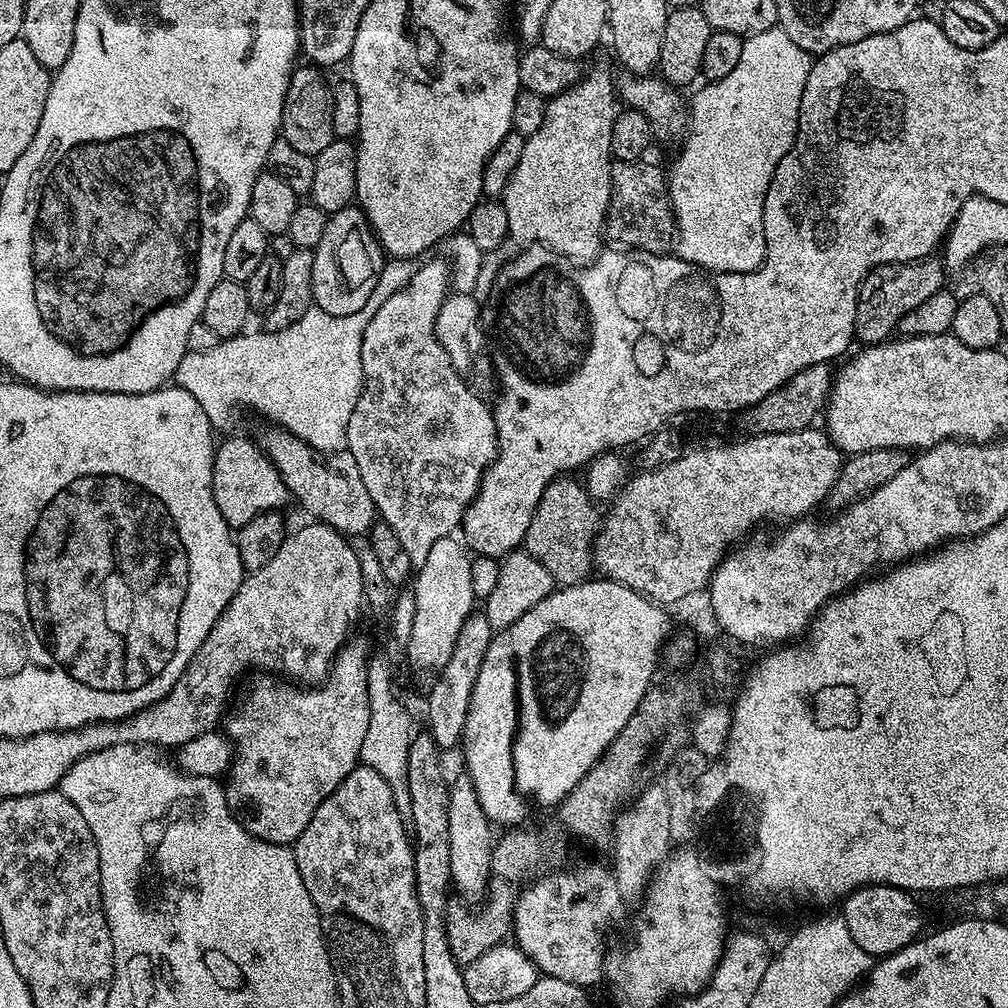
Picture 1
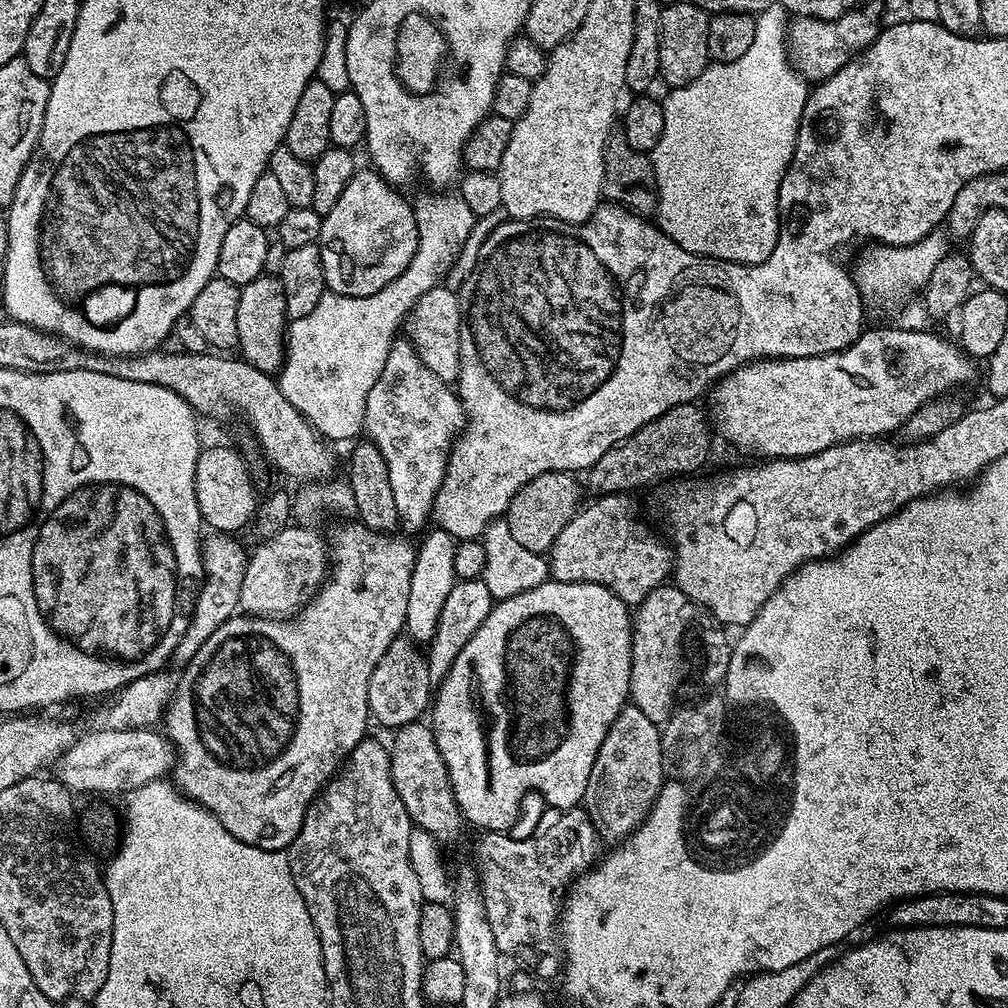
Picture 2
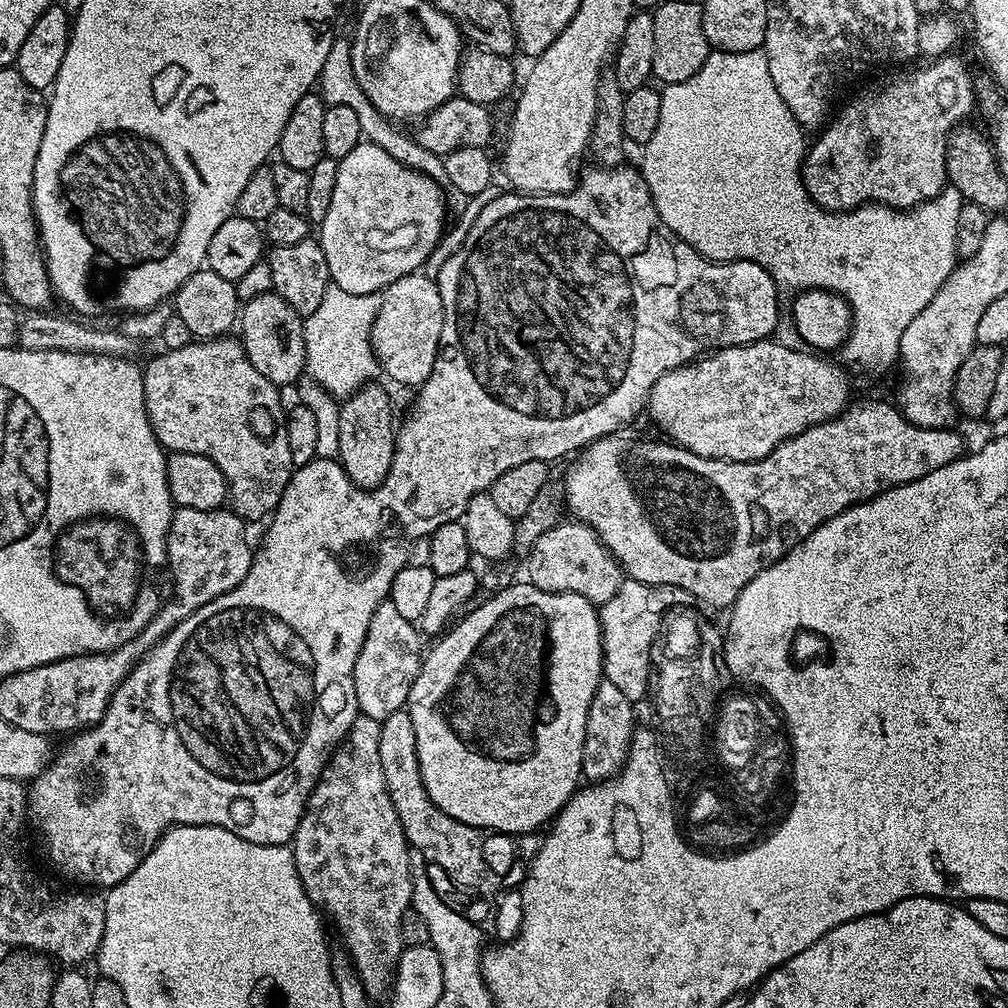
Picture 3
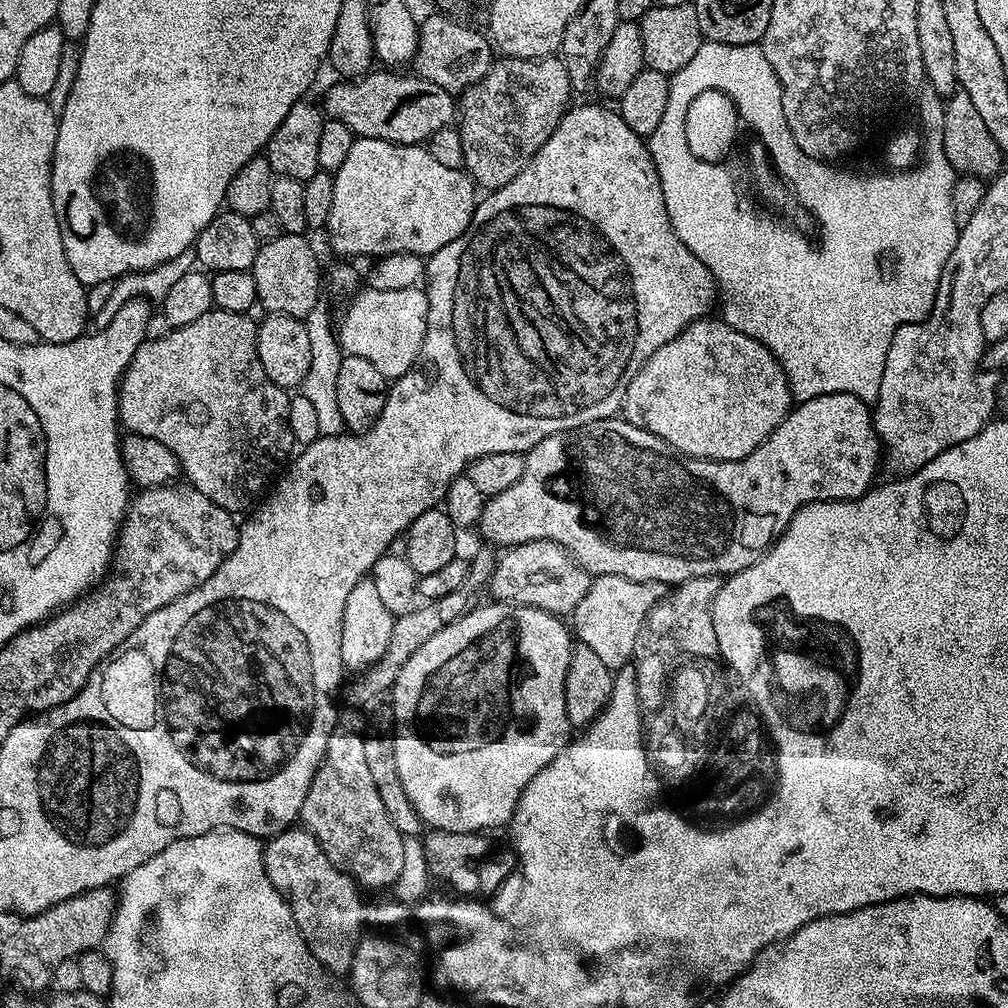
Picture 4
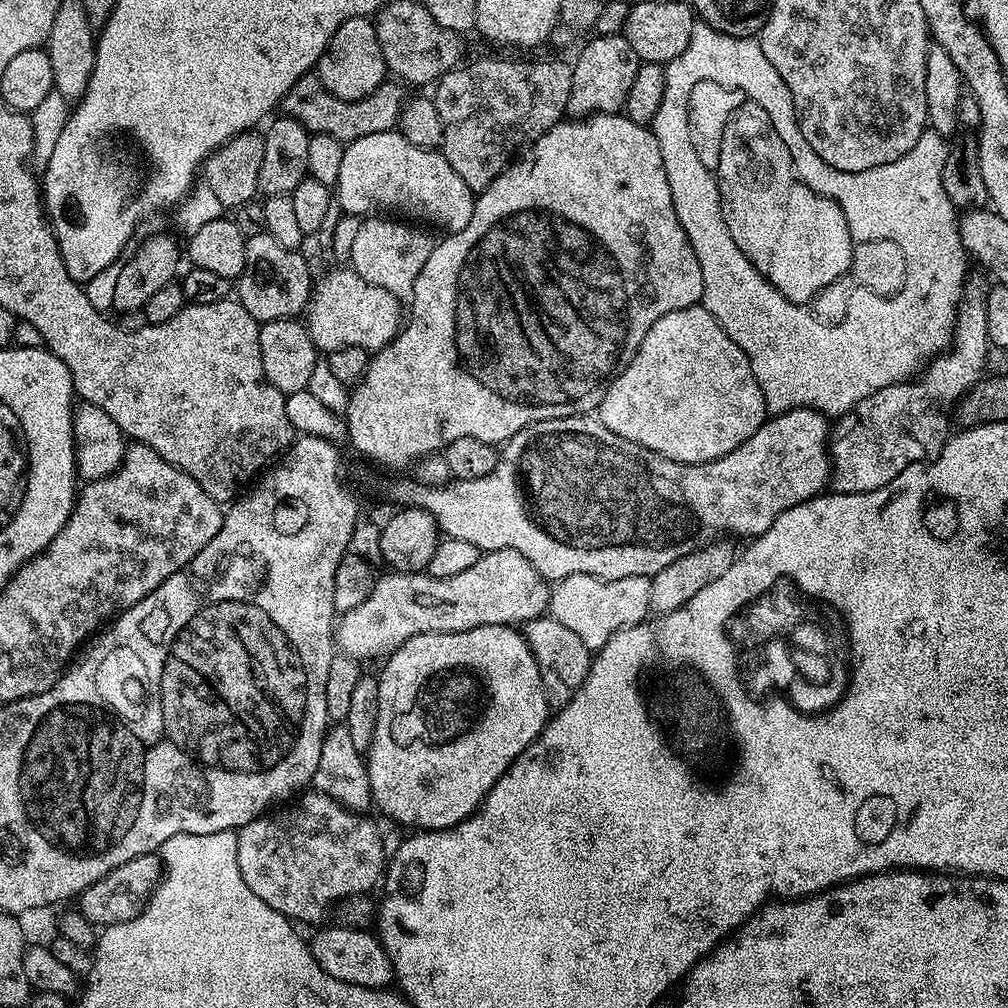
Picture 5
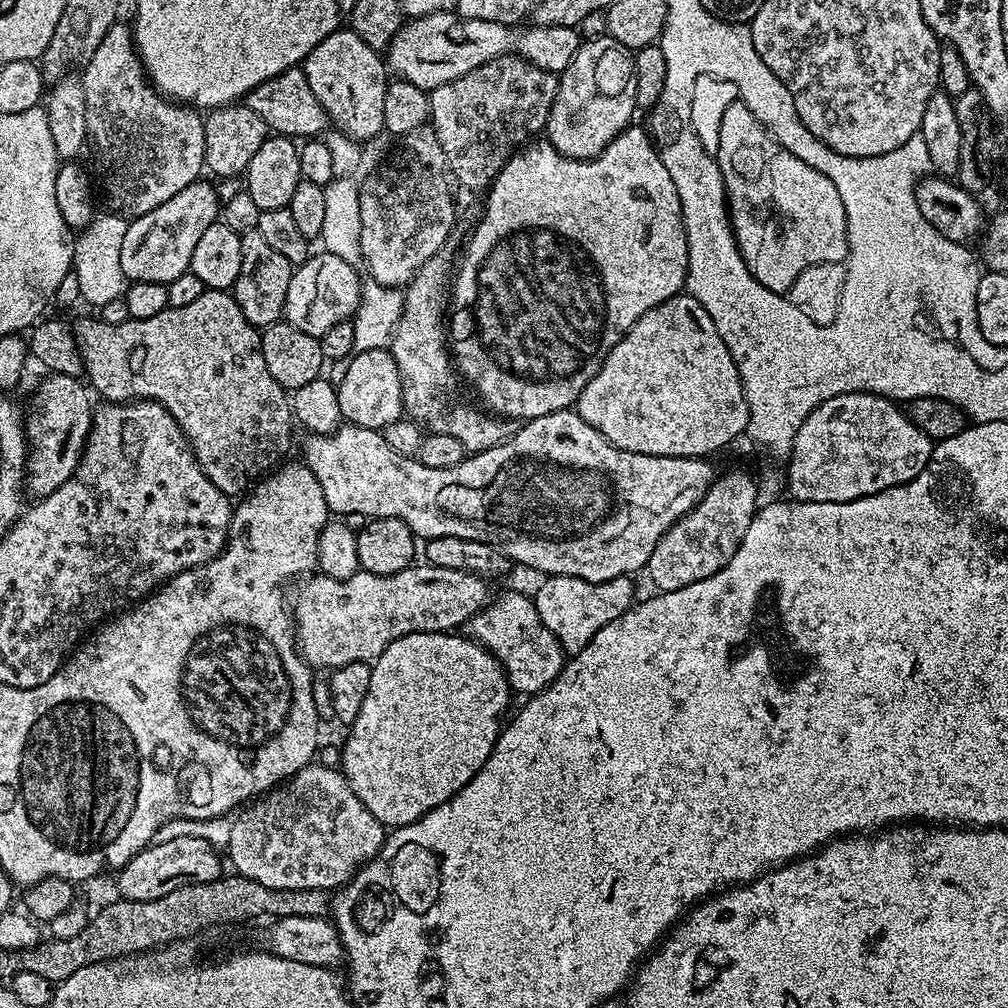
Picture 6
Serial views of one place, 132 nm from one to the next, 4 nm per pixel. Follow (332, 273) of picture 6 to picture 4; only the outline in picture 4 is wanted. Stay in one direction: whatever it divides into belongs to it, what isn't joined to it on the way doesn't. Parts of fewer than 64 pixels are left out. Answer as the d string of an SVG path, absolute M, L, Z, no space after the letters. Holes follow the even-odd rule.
M368 286L363 290L351 297L352 305L344 312L344 321L338 327L340 347L347 355L374 362L385 380L395 382L414 366L422 350L422 338L426 338L428 293L420 286L402 290L378 290Z

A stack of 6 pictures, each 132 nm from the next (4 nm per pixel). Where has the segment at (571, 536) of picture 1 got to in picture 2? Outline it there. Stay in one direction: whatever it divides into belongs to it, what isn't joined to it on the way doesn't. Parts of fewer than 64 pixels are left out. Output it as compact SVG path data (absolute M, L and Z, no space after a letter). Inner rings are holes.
M570 472L538 474L538 478L526 482L526 486L522 486L518 494L514 494L506 513L506 521L519 545L539 554L552 551L552 543L556 541L558 534L562 534L566 522L570 522L570 518L574 518L581 507L582 484L576 480L579 479Z

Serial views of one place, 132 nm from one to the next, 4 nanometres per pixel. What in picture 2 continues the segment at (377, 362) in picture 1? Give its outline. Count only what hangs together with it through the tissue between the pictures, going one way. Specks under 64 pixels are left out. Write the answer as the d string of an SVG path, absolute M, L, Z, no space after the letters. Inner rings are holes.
M393 340L390 354L386 358L386 366L382 366L382 374L378 374L378 382L374 382L366 398L364 432L370 443L378 446L382 458L386 458L386 471L390 474L390 491L394 494L394 503L398 505L400 515L399 527L405 533L413 534L412 532L418 531L427 520L429 523L436 495L446 474L448 454L465 424L464 405L461 404L459 395L449 384L442 382L442 378L438 378L438 374L434 374L434 370L430 370L426 362L422 362L411 340Z

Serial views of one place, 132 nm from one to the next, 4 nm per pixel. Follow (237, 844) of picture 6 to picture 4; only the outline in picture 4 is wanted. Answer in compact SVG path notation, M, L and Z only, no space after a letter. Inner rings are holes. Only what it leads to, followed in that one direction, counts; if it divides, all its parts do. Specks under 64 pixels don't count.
M302 826L288 828L265 843L264 865L270 882L290 906L314 958L334 976L347 975L366 928L365 901L358 897L360 888L353 877L334 866L321 844Z

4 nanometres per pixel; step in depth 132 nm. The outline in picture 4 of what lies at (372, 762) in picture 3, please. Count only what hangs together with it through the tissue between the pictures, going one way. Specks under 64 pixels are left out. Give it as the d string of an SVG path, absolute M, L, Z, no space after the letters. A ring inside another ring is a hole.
M356 706L349 707L336 717L336 725L326 742L326 754L314 774L314 782L310 782L310 790L306 790L299 823L321 844L330 862L351 875L361 889L388 890L395 885L398 874L402 874L402 842L405 837L398 826L390 822L390 814L386 814L378 786L374 786L374 777L370 775L366 762L364 716L360 713L363 711Z

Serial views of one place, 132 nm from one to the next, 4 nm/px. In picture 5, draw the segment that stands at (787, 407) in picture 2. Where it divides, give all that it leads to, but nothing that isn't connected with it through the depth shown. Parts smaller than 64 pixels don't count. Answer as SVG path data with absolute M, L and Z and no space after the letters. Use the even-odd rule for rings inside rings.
M700 304L662 314L650 326L634 358L621 367L608 385L598 409L598 419L618 438L638 442L638 446L646 446L646 450L654 450L662 458L683 464L705 464L730 454L730 450L738 450L769 416L758 378L750 370L750 358Z

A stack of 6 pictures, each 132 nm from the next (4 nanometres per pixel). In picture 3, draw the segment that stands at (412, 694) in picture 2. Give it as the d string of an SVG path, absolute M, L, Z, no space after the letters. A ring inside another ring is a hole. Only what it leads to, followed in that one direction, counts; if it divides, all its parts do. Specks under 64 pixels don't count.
M391 600L379 604L354 668L355 700L361 715L382 721L407 705L410 686L414 678L418 678L422 659L420 640L422 636L417 625L403 618Z

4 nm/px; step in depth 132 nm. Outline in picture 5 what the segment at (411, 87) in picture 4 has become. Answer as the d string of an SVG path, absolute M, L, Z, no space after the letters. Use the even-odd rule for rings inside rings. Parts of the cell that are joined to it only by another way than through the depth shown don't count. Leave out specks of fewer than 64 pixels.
M309 74L298 78L296 85L284 95L282 112L283 115L302 122L302 126L310 134L314 132L318 134L330 134L330 138L338 138L347 142L357 140L358 138L366 138L366 134L382 134L383 132L393 131L400 119L400 111L404 109L406 103L406 95L404 96L403 90L405 91L399 83L385 82L375 88L366 98L362 98L361 100L343 100L334 94L330 94L330 90L326 90L326 86L322 86L319 76Z

